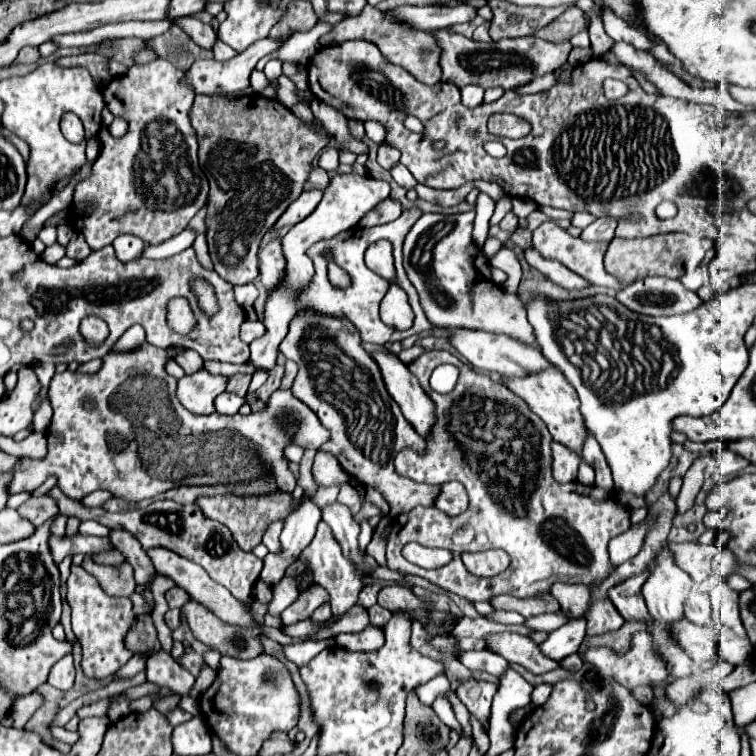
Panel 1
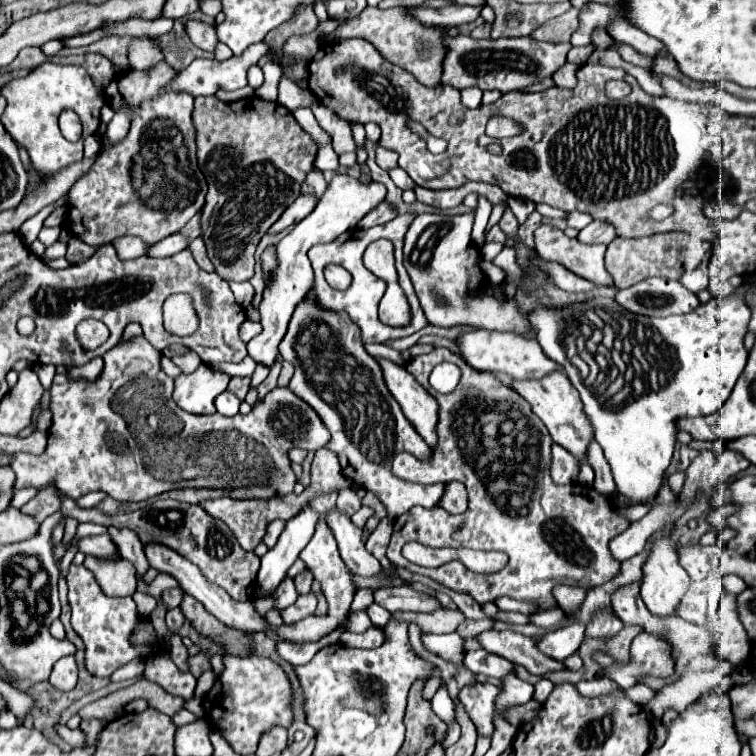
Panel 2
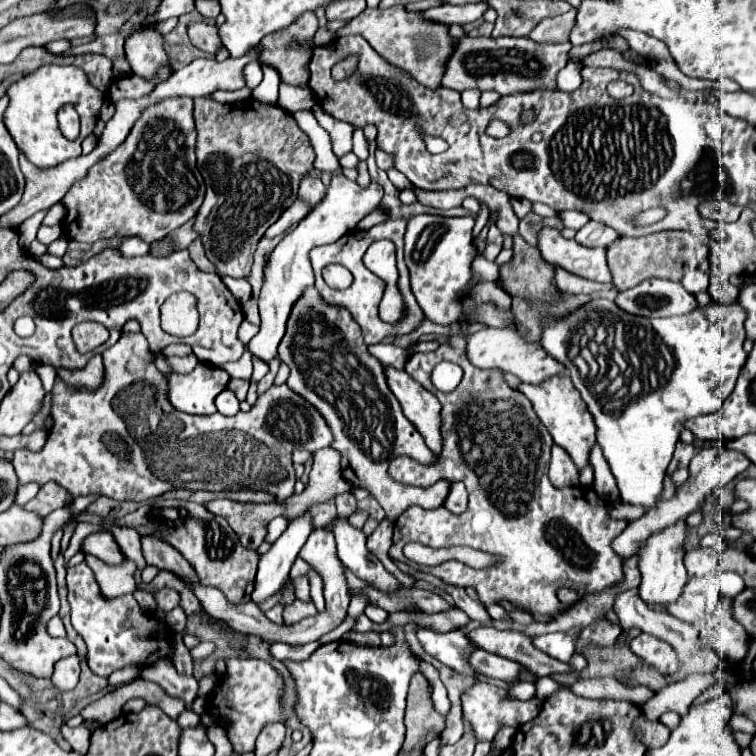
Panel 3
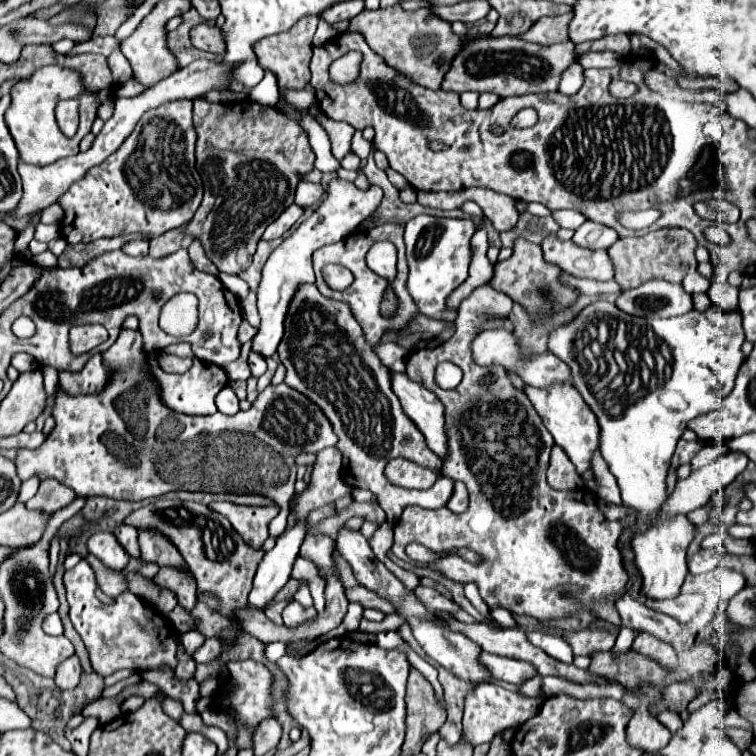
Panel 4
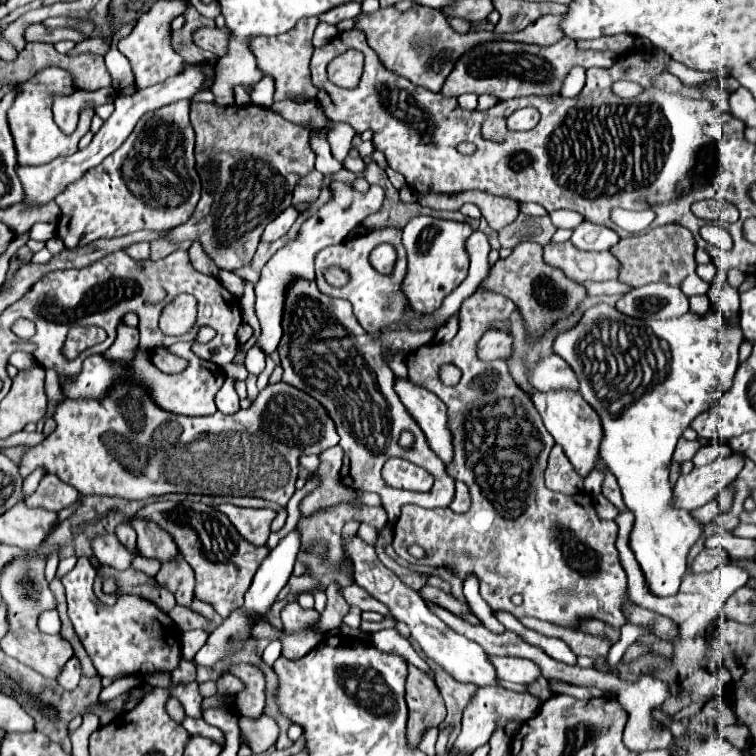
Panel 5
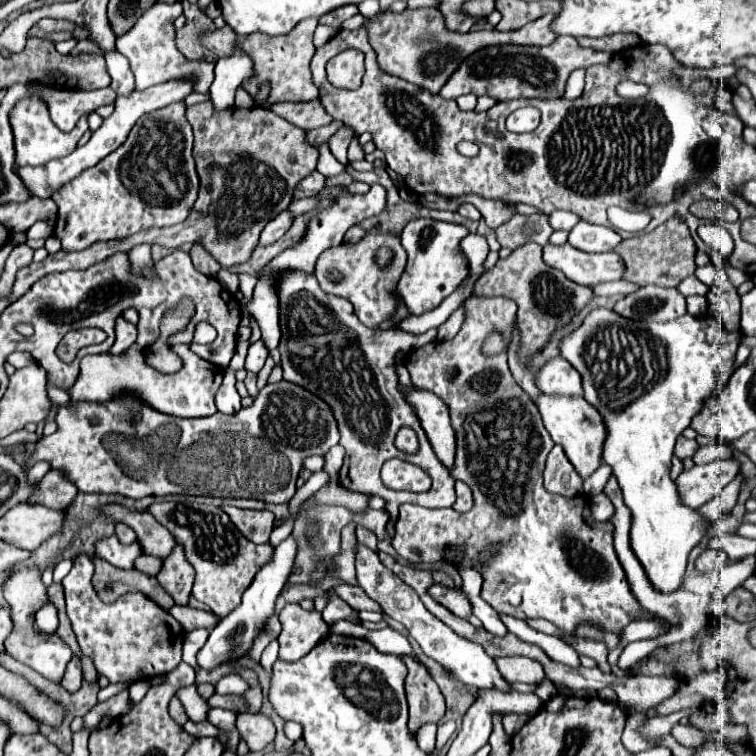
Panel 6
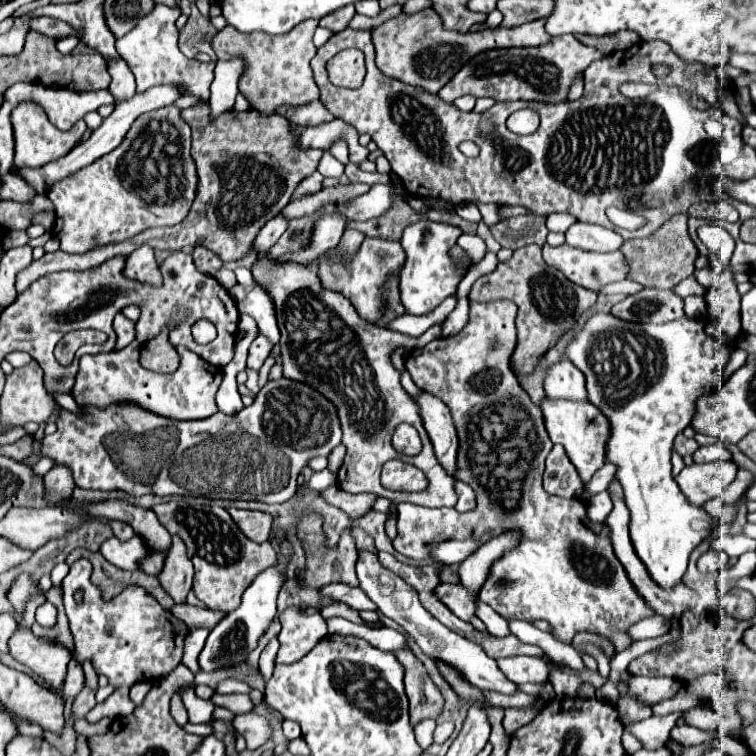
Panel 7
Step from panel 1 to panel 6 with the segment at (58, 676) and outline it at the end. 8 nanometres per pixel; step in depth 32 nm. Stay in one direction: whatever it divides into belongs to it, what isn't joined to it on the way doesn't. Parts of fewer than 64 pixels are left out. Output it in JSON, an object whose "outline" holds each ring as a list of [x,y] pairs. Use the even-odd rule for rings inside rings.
{"outline":[[[74,656],[74,658],[68,662],[66,674],[64,674],[64,678],[62,678],[60,684],[62,684],[62,688],[66,688],[70,694],[74,694],[76,690],[80,690],[82,680],[84,680],[84,676],[82,676],[82,668],[80,668],[80,660]]]}

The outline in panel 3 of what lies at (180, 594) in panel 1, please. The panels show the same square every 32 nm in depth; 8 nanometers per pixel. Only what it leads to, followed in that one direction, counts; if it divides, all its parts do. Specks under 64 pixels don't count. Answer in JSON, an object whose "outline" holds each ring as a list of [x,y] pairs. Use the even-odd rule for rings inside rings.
{"outline":[[[160,590],[160,592],[152,594],[152,596],[154,596],[156,604],[158,604],[158,610],[162,610],[162,612],[170,612],[180,602],[180,598],[178,598],[178,594],[174,590]]]}

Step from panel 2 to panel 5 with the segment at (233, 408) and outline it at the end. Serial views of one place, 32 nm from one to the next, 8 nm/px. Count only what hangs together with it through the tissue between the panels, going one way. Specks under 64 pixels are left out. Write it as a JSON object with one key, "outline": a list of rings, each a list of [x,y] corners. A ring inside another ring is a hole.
{"outline":[[[226,376],[222,388],[216,394],[216,406],[222,414],[234,414],[236,410],[240,410],[240,398],[234,390],[234,378]]]}

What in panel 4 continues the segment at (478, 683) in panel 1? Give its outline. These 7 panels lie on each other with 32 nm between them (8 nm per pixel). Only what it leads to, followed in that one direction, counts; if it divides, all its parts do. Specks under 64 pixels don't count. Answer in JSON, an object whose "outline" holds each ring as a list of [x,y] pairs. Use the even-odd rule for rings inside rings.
{"outline":[[[476,684],[474,690],[466,698],[464,720],[462,720],[464,732],[462,732],[462,738],[458,744],[470,744],[472,748],[486,744],[492,740],[492,736],[496,732],[504,730],[506,726],[520,726],[526,720],[530,720],[532,716],[536,716],[540,706],[542,706],[540,698],[530,698],[530,696],[524,696],[518,692],[510,692],[496,684]]]}

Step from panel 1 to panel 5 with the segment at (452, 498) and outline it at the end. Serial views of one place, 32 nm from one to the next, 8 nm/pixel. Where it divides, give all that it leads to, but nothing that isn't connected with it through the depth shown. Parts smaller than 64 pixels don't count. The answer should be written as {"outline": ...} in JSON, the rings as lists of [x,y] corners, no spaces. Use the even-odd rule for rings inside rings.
{"outline":[[[456,482],[456,498],[454,498],[454,504],[450,504],[450,508],[454,512],[468,512],[472,504],[472,498],[470,498],[470,490],[464,482]]]}

